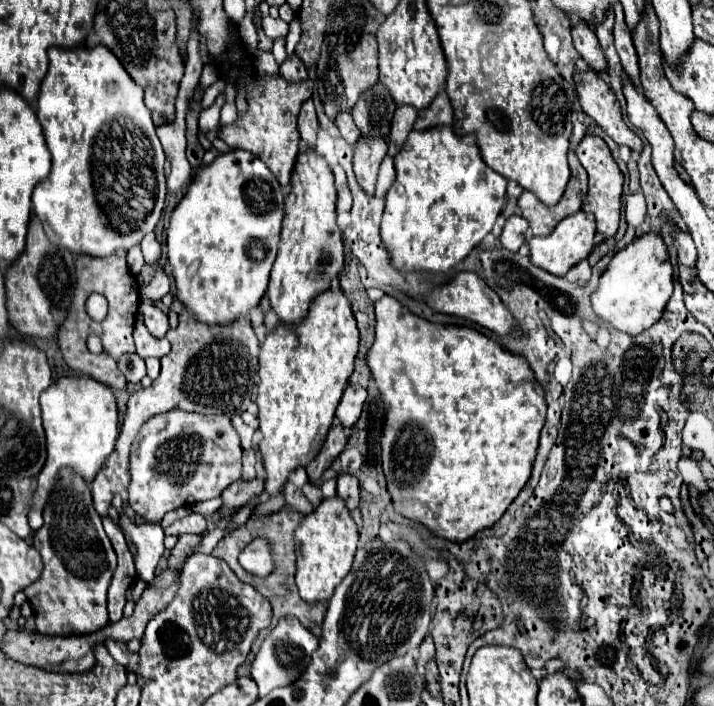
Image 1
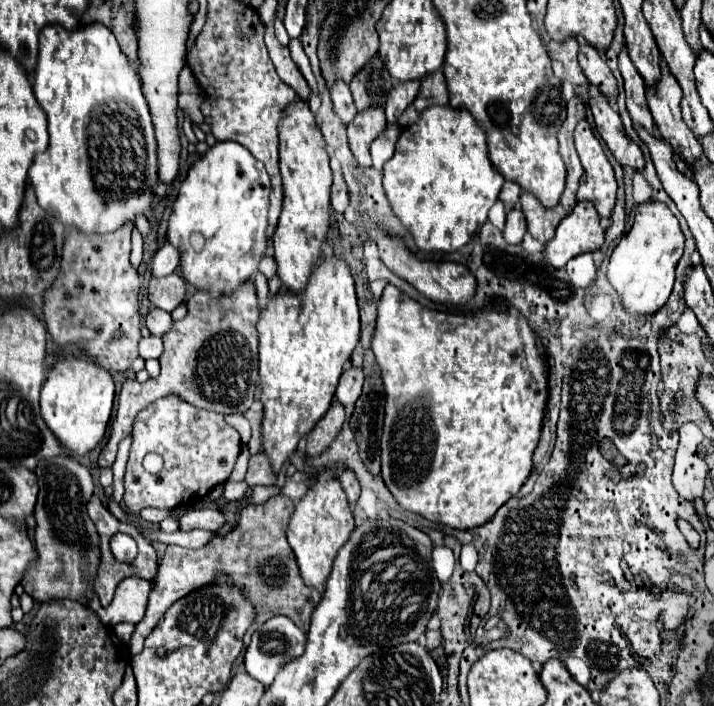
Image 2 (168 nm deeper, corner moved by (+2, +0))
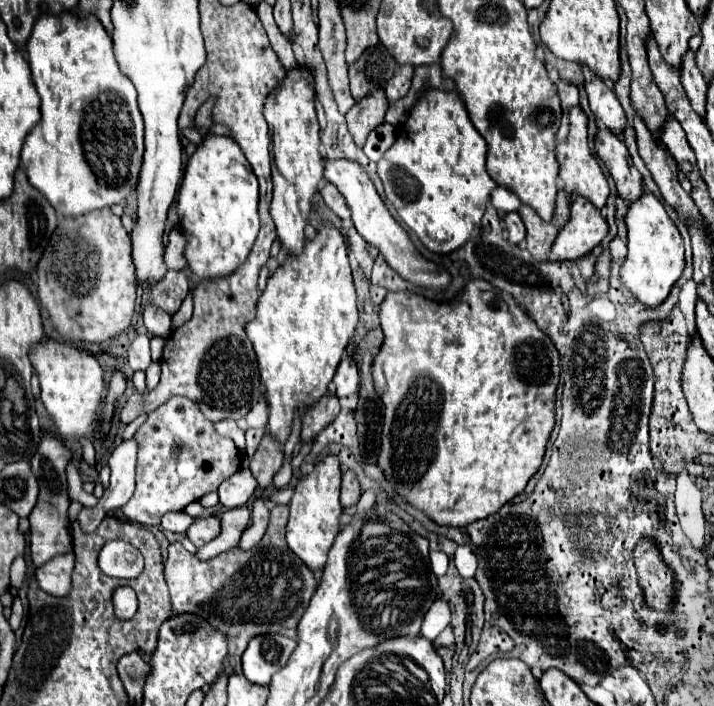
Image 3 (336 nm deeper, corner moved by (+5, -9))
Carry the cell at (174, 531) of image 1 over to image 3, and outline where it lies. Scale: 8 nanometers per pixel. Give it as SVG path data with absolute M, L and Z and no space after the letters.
M199 517L189 525L185 535L195 547L203 547L207 541L217 537L219 533L221 533L221 523L217 517L207 517L207 519Z

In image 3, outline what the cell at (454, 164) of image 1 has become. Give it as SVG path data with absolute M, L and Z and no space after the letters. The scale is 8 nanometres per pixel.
M429 91L413 107L409 119L399 127L393 147L377 163L387 199L397 209L401 221L419 237L419 241L429 251L447 255L479 235L481 217L489 203L491 191L497 187L497 183L489 177L485 169L485 153L487 143L471 125L467 109L463 101L459 101L459 95Z

